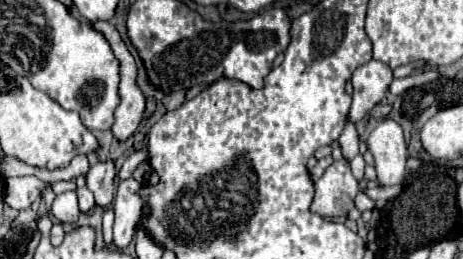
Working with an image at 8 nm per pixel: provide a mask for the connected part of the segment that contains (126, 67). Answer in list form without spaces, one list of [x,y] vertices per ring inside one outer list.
[[[97,21],[97,23],[91,23],[91,29],[101,33],[113,45],[113,51],[117,53],[117,59],[121,61],[121,87],[119,87],[121,105],[115,111],[115,123],[111,131],[115,139],[127,141],[137,131],[143,109],[145,109],[145,97],[137,85],[137,63],[131,51],[127,49],[125,41],[121,39],[121,35],[111,23]]]

